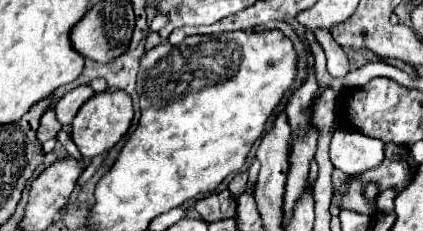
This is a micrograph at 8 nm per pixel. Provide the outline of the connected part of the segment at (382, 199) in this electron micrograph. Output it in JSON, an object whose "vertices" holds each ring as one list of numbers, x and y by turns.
{"vertices":[[386,189,382,193,378,193,376,197,376,209,382,213,392,213,394,211,394,197,398,195,396,189]]}

